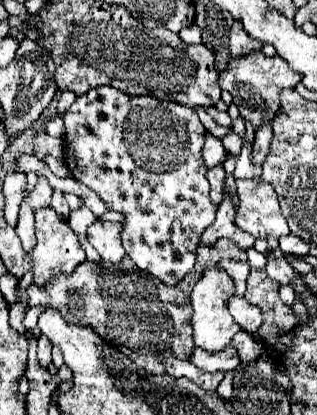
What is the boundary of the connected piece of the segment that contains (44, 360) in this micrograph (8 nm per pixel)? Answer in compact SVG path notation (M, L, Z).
M40 336L38 338L38 362L42 368L48 368L50 364L50 348L52 348L50 340L46 336Z

